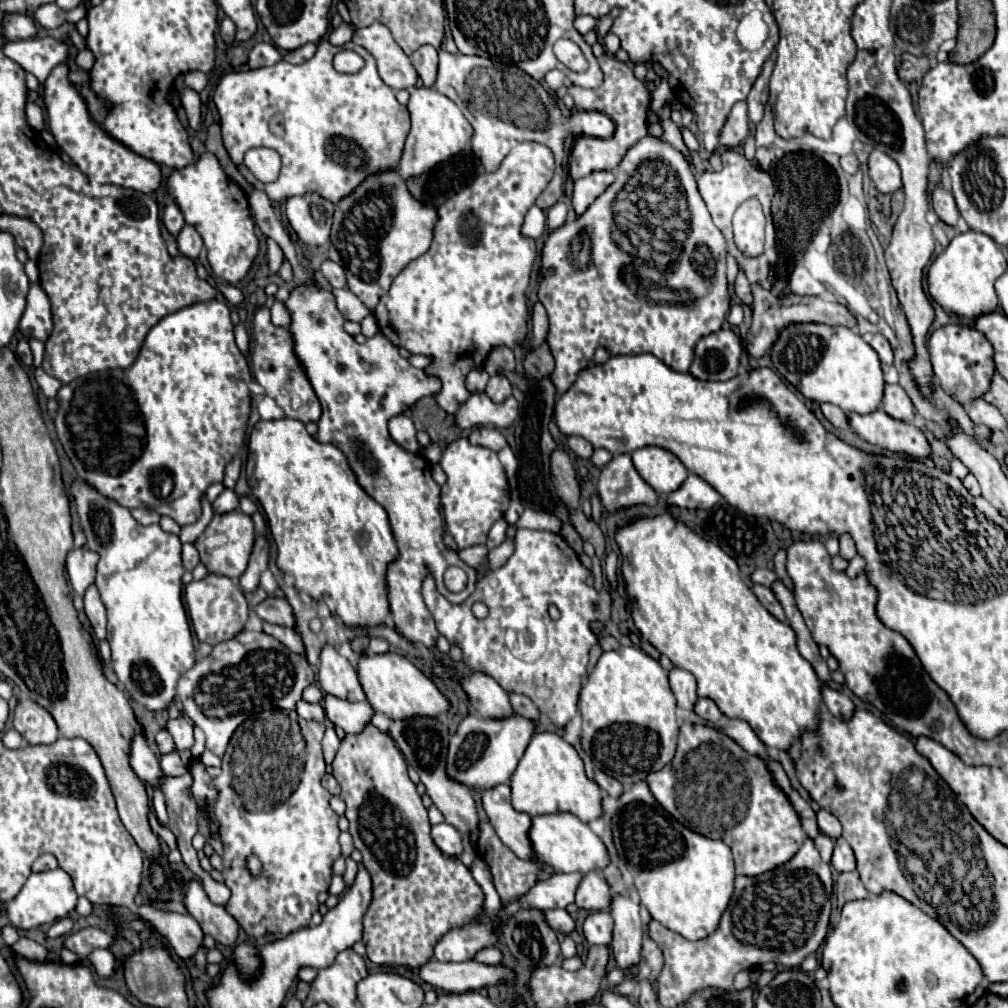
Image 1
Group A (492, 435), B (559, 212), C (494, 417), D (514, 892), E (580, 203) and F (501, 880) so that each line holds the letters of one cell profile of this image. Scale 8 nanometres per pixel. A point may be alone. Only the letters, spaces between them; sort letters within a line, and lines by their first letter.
A
B
C
D F
E

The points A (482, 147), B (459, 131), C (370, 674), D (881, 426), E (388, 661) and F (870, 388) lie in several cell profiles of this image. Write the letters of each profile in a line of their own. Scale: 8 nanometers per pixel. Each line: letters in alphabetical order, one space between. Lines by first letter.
A
B
C E
D
F

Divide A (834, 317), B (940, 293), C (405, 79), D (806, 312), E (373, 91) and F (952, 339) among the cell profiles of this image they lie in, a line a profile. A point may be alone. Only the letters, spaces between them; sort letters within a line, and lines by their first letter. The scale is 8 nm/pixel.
A D
B
C
E
F

